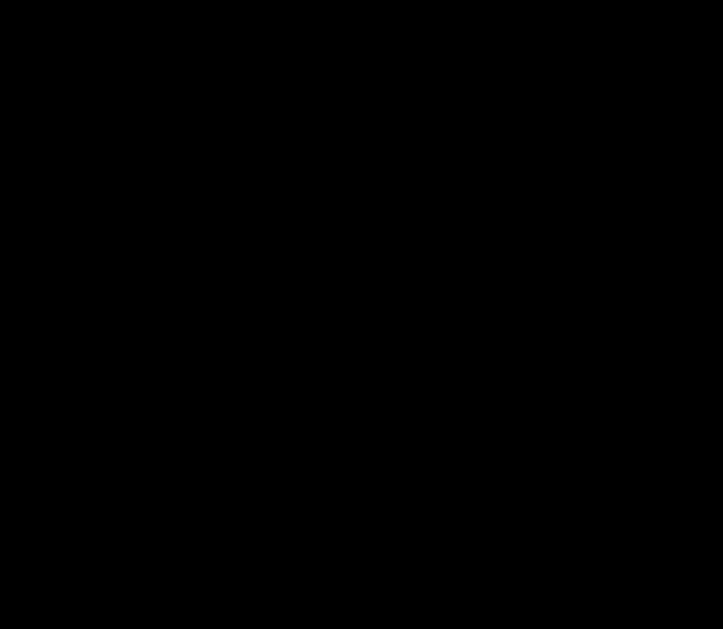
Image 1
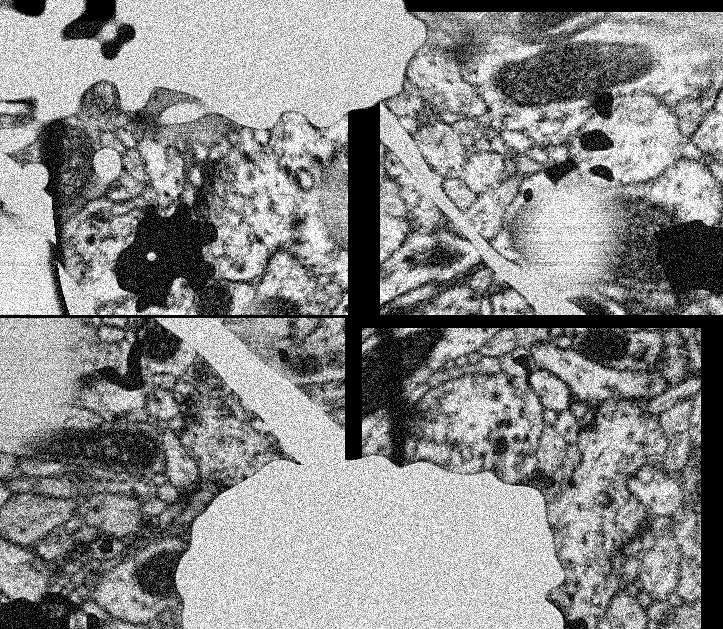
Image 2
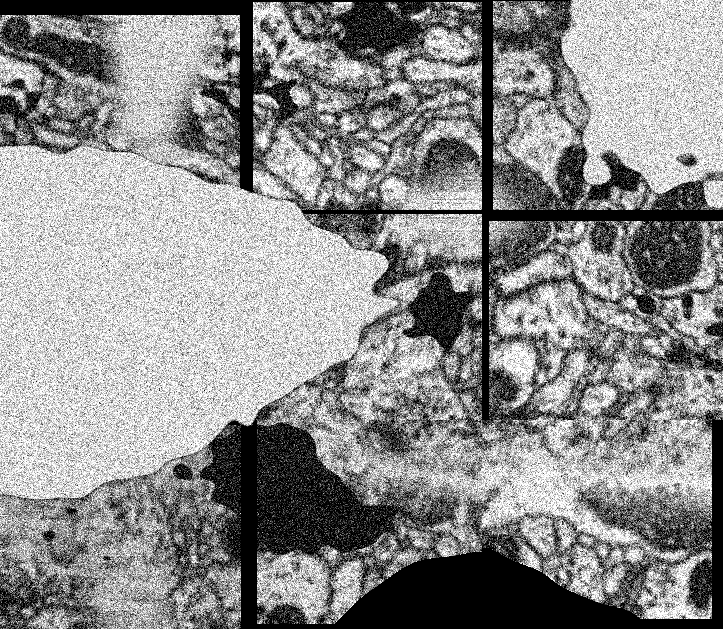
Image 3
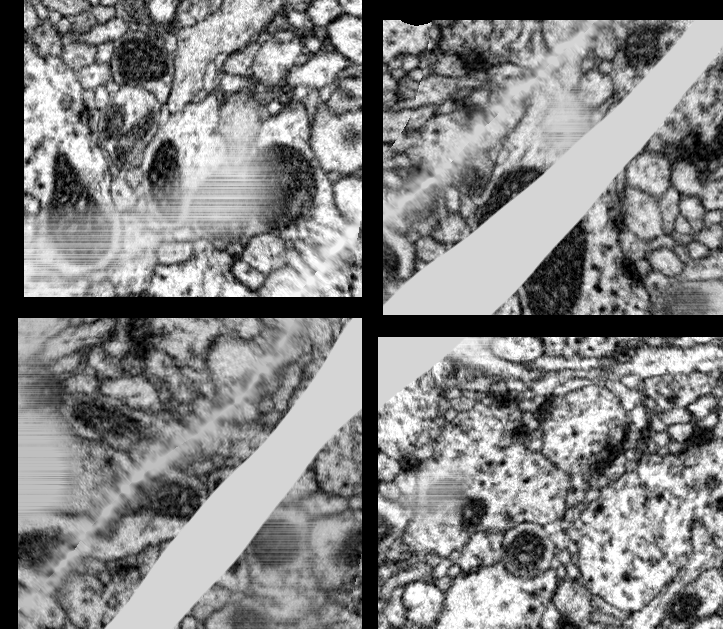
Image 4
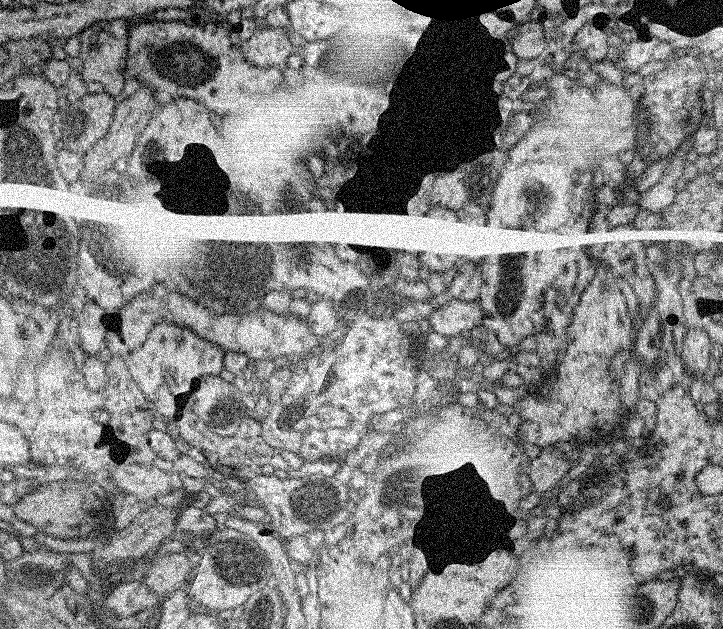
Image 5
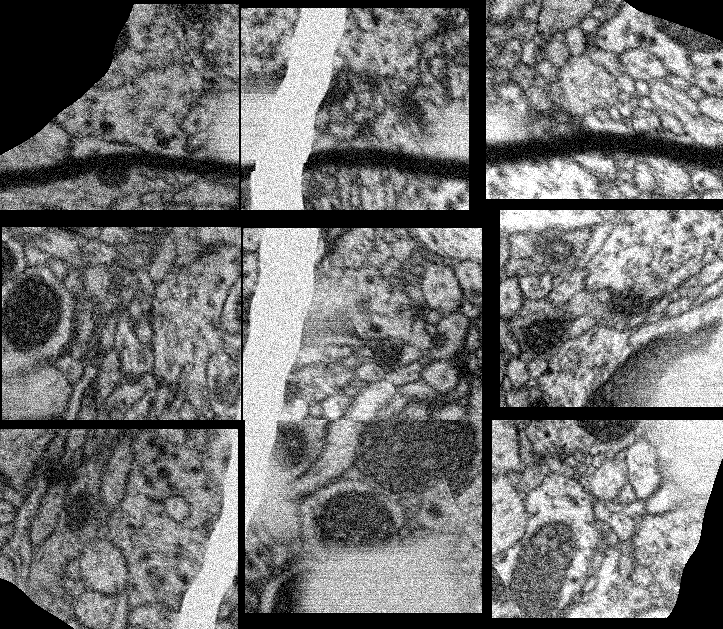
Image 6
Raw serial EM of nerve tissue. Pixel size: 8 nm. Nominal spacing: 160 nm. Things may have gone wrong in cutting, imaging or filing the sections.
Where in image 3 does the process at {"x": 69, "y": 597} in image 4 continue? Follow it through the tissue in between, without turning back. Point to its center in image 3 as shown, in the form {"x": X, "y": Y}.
{"x": 581, "y": 562}

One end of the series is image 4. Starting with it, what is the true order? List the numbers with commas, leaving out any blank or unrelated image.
4, 3, 5, 6, 2

